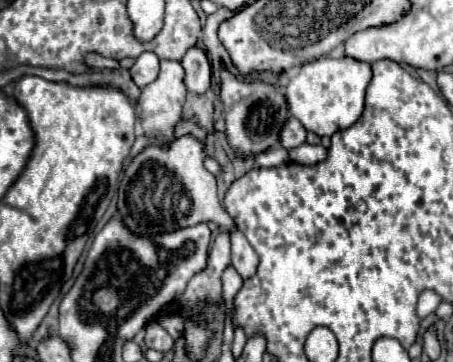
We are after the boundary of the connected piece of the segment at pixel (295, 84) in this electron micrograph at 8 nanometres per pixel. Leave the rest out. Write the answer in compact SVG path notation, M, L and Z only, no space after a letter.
M344 43L337 46L338 55L331 58L322 56L303 64L299 74L289 80L285 88L285 98L289 112L305 126L307 132L315 132L317 136L333 136L337 130L349 128L363 114L365 88L371 80L371 66L365 62L357 62L344 56Z

